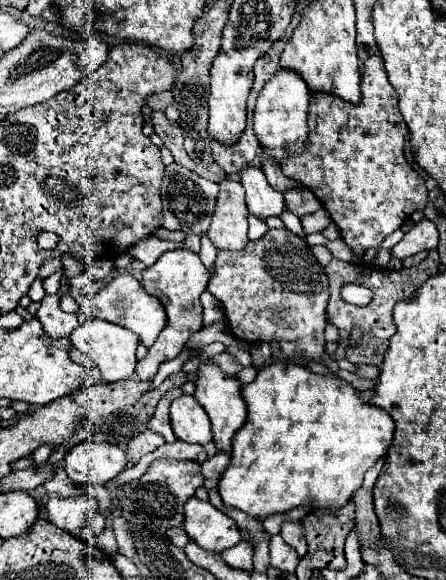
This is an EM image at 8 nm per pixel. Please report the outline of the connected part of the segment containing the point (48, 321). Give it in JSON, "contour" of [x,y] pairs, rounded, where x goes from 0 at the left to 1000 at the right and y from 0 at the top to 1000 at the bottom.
{"contour":[[[103,509],[90,522],[90,533],[81,540],[81,550],[94,557],[99,571],[117,584],[139,584],[152,581],[175,560],[179,560],[179,543],[161,543],[135,533],[135,512],[130,509]]]}

